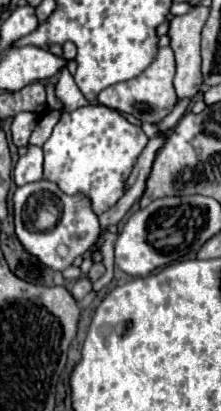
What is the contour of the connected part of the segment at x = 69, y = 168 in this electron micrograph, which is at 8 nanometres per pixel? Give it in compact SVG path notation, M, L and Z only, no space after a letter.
M89 104L73 112L63 112L49 140L43 144L43 180L57 184L65 194L85 194L91 200L93 212L101 216L123 196L125 182L147 140L145 132L129 124L119 110Z

